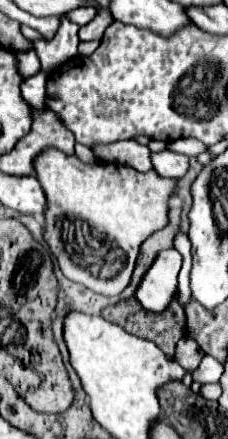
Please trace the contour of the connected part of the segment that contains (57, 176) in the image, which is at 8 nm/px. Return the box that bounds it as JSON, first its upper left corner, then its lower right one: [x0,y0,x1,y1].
[34,148,178,296]

